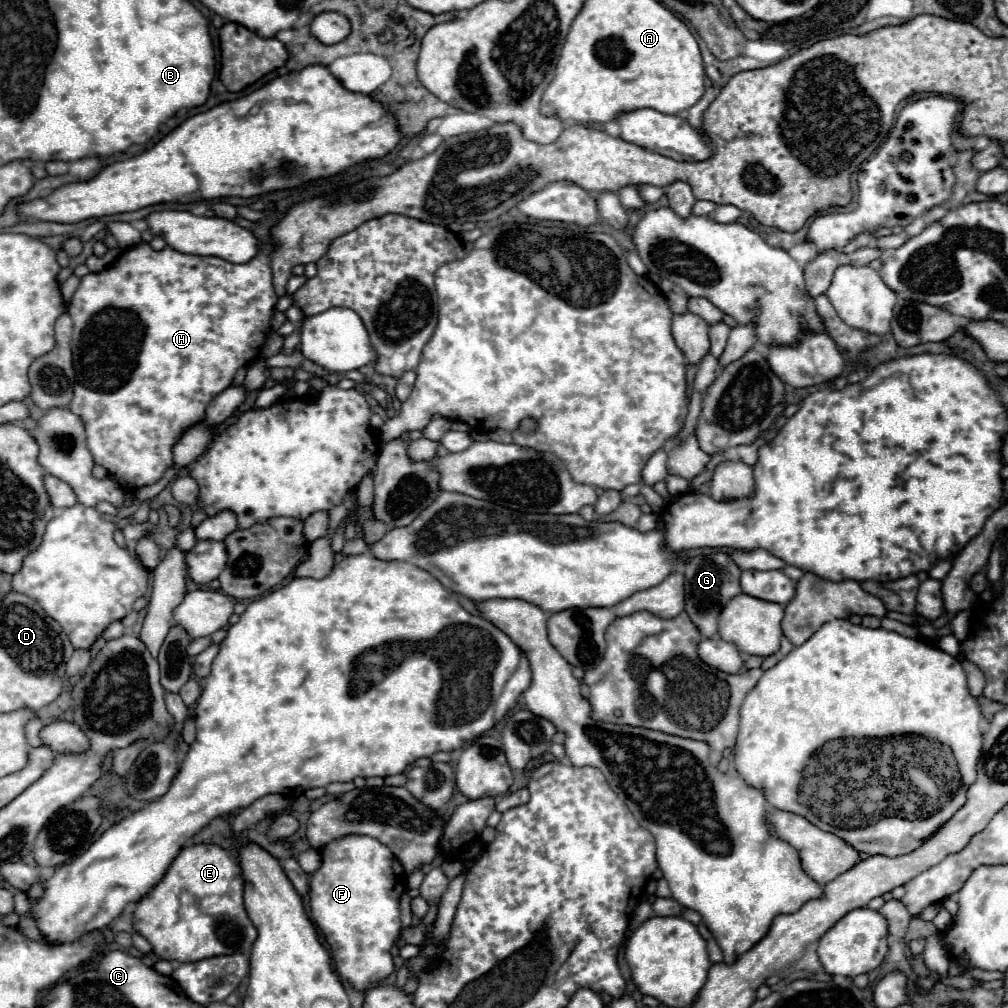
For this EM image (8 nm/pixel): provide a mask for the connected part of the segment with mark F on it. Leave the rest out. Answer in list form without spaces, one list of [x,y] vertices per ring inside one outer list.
[[[344,836],[320,854],[322,866],[310,878],[310,914],[332,950],[340,978],[364,992],[394,972],[390,948],[402,928],[398,900],[406,892],[404,870],[392,850],[370,836]]]

